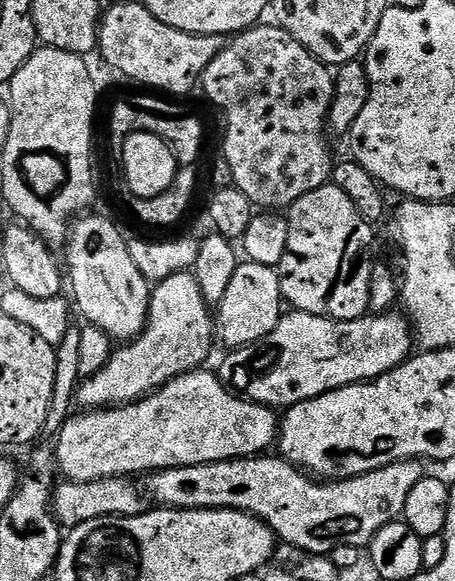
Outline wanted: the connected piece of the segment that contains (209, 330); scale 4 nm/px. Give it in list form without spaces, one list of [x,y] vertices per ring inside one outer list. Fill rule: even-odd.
[[[191,271],[179,272],[159,281],[152,288],[148,324],[143,332],[135,340],[117,347],[110,362],[106,362],[98,374],[87,377],[81,383],[76,389],[75,403],[84,410],[133,404],[166,382],[187,372],[203,369],[212,352],[212,336],[214,340],[217,332],[213,309],[206,302],[202,286],[198,286]]]

